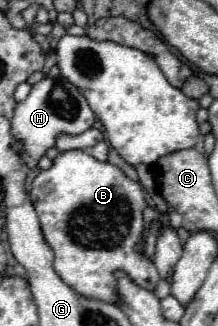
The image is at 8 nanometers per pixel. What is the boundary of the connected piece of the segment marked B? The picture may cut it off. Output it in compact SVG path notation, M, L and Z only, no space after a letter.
M89 151L59 153L51 169L39 171L33 179L29 199L39 215L43 237L55 253L55 273L79 295L119 305L115 271L125 271L135 285L155 291L159 271L145 253L135 251L145 231L143 187L119 167L97 161Z

